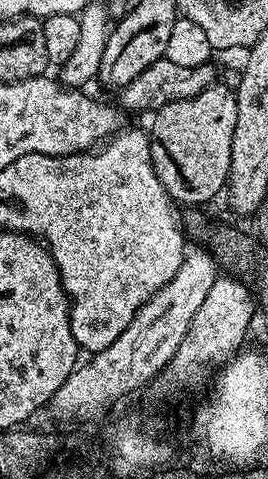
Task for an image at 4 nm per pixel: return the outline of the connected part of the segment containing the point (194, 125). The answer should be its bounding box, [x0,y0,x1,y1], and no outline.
[148,82,237,205]

